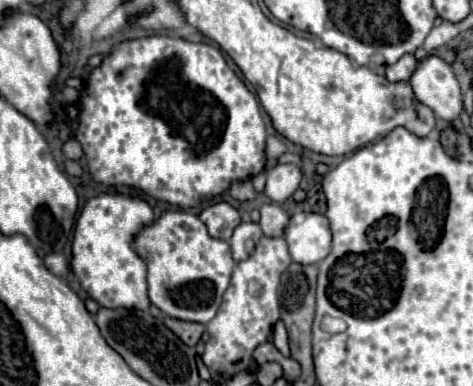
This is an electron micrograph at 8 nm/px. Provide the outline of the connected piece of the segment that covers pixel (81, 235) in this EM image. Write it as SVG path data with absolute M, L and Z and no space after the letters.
M100 194L90 198L82 208L74 230L70 266L74 276L80 280L82 290L102 308L150 308L146 290L146 262L132 248L134 234L138 234L146 222L154 222L154 212L142 198Z

